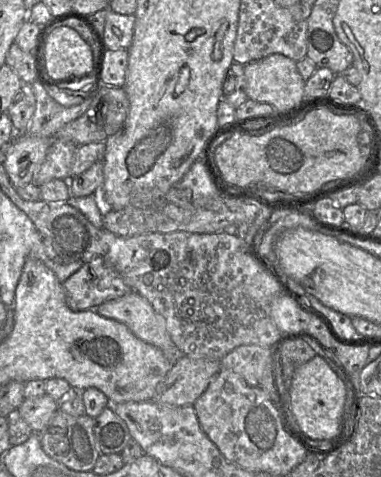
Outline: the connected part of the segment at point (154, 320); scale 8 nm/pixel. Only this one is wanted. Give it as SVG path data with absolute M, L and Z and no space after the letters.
M136 291L106 301L94 310L103 317L125 324L136 337L159 348L172 364L184 355L172 341L165 318Z

